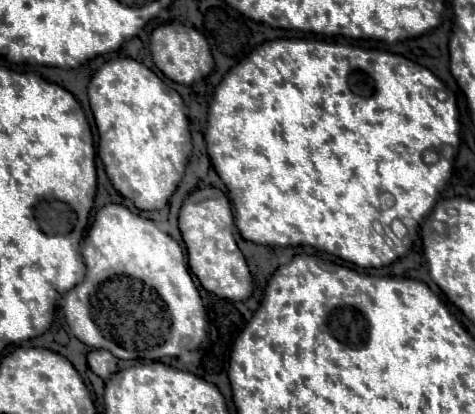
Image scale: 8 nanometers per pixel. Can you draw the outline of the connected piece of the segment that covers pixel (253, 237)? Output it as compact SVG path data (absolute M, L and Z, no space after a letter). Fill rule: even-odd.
M272 40L256 48L248 58L230 68L214 92L214 102L208 110L208 125L205 134L206 148L216 174L228 188L229 200L233 206L235 224L244 240L264 244L264 246L312 246L316 250L330 252L346 262L352 262L360 268L382 268L402 258L418 234L420 222L430 214L440 192L446 188L452 162L444 156L436 164L424 164L424 150L442 152L444 146L458 148L459 121L455 95L428 70L420 64L406 60L404 56L390 54L377 49L363 49L337 42L318 42L318 40ZM352 70L364 70L374 78L376 90L372 96L362 98L352 94L348 88L348 76ZM398 225L404 225L408 238L398 238Z

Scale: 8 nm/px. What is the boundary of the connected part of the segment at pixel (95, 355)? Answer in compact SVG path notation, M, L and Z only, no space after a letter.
M92 350L88 354L88 366L92 368L94 374L98 374L104 380L108 380L118 370L116 364L118 360L108 350Z

